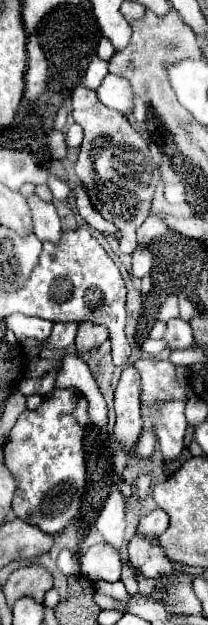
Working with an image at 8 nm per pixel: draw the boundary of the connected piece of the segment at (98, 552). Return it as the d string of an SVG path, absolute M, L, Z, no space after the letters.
M96 544L82 556L82 574L90 580L120 580L122 560L118 552L108 544Z

